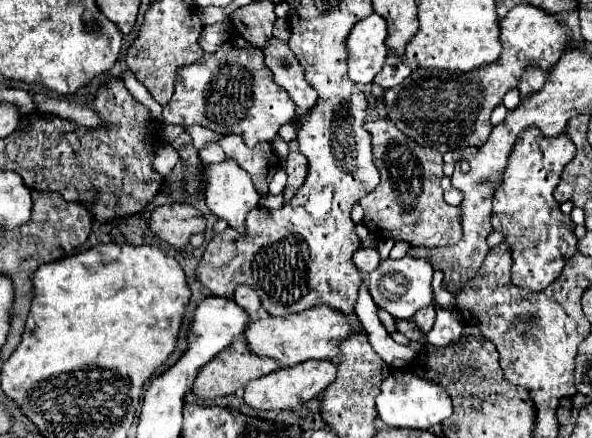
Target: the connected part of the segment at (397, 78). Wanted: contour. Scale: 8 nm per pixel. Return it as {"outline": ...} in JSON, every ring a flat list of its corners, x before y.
{"outline":[[388,56,384,62,384,68,374,76,374,84,382,88,394,88,398,86,406,76,410,76,410,68,398,58,398,56]]}

